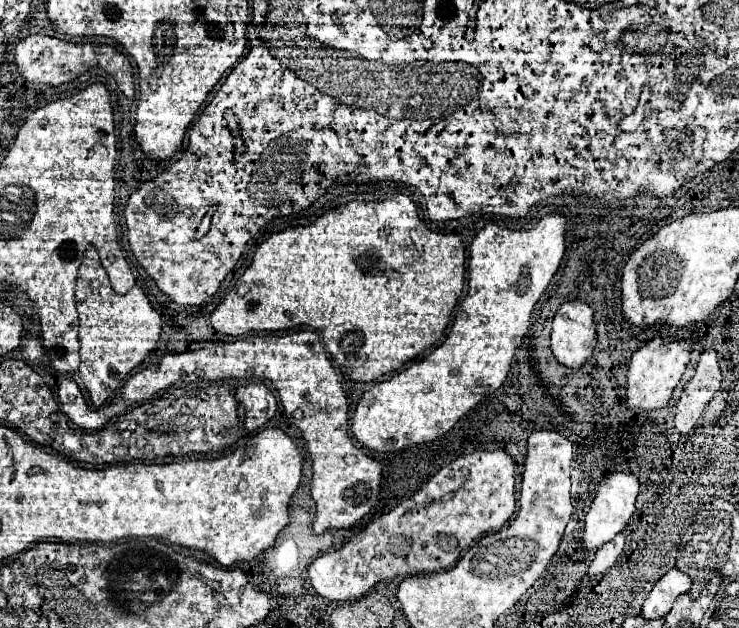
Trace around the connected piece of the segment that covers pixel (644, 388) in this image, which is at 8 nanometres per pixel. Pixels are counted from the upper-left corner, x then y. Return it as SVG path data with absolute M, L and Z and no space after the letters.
M659 332L651 336L641 348L637 348L627 366L627 398L625 398L627 408L657 410L667 406L677 382L685 372L689 354L691 346L685 340L667 340L667 336Z

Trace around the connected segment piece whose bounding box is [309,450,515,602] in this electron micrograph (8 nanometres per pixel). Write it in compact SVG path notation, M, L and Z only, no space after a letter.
M479 450L473 454L461 456L451 464L443 466L439 472L435 472L415 494L411 494L409 498L403 498L391 512L379 516L377 522L371 522L363 530L365 538L357 534L341 550L321 554L309 566L311 584L317 590L317 594L327 600L353 602L365 596L383 578L413 576L421 572L443 572L451 568L459 560L461 552L473 546L483 534L501 530L509 522L515 510L513 486L515 486L515 462L507 452Z

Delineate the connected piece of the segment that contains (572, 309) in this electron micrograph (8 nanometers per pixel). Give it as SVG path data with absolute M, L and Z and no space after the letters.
M579 300L567 302L559 308L553 320L551 350L559 364L567 368L581 368L597 346L597 328L593 310Z

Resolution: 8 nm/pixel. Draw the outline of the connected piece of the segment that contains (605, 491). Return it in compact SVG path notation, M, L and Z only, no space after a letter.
M629 472L610 474L609 478L599 486L599 492L597 492L597 496L591 504L591 510L587 514L587 520L585 520L585 538L583 538L585 550L595 552L605 542L613 540L615 534L627 526L629 518L635 514L637 492L639 492L639 480L637 480L637 476L633 476Z

